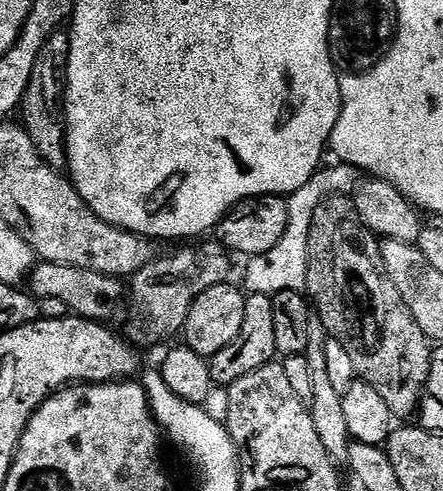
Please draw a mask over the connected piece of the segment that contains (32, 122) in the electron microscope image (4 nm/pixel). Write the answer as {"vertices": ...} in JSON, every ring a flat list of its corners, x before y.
{"vertices":[[59,30,43,45,43,53,39,53,39,61,35,61,35,69,31,73,31,85,27,85,27,93,23,93,23,101,19,108,20,126,24,127,31,137,31,145,35,145,35,153,43,161,56,169,66,166,65,153,66,126,63,122,63,100,65,97,65,70,69,60,69,36]]}

